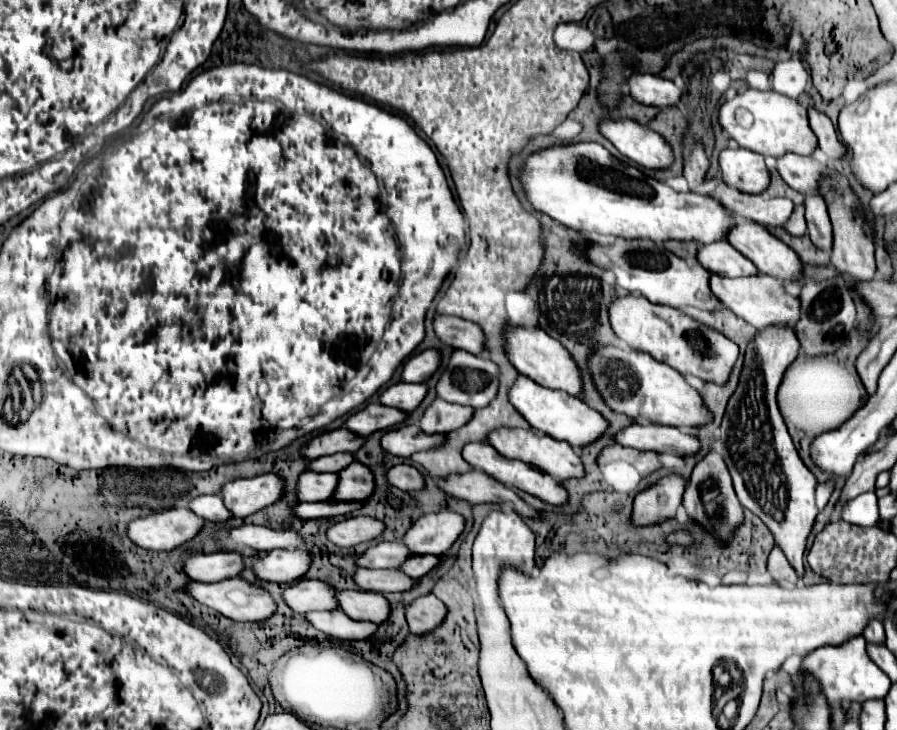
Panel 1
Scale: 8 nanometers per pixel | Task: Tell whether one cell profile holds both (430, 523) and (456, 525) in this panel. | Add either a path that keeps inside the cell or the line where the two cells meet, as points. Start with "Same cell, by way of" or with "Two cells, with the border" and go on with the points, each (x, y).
Same cell, by way of (443, 527)

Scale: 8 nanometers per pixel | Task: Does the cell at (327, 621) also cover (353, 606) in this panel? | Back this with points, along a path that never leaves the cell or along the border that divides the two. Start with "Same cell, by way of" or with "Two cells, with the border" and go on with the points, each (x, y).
Two cells, with the border (339, 609), (345, 612), (345, 614), (347, 614), (347, 616), (349, 616), (349, 618), (352, 618), (353, 620), (374, 622), (378, 625)

